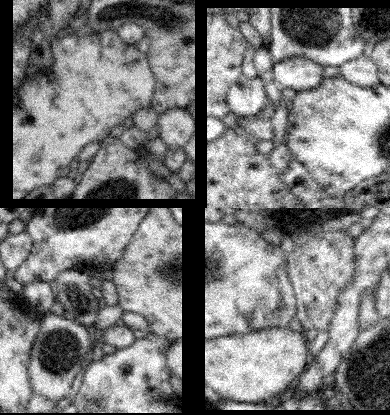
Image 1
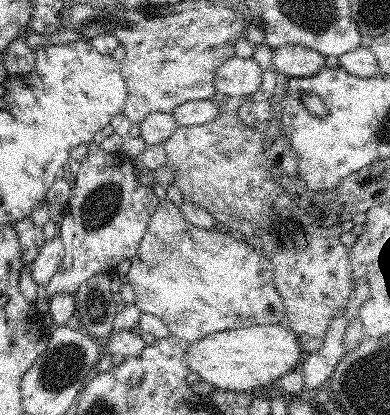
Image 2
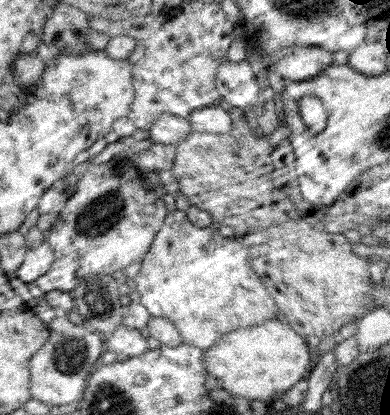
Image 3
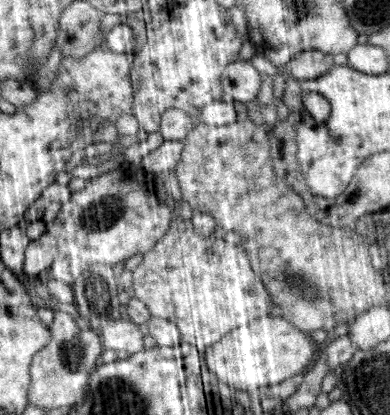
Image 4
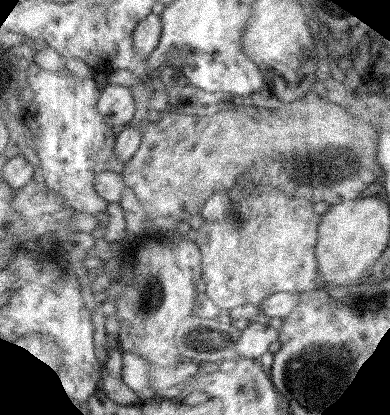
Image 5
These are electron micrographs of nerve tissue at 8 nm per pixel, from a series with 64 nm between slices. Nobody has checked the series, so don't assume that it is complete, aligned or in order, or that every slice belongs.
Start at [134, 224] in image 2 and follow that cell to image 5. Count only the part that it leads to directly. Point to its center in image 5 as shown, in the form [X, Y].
[161, 286]

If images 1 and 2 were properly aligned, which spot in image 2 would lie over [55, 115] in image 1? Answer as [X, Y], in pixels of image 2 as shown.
[40, 116]

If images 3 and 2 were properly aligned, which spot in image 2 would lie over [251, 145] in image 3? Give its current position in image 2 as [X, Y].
[237, 130]

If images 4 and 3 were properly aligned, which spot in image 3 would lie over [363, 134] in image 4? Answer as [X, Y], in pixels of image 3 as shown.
[356, 144]

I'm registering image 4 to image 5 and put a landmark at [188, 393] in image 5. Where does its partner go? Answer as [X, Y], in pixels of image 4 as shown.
[47, 308]

